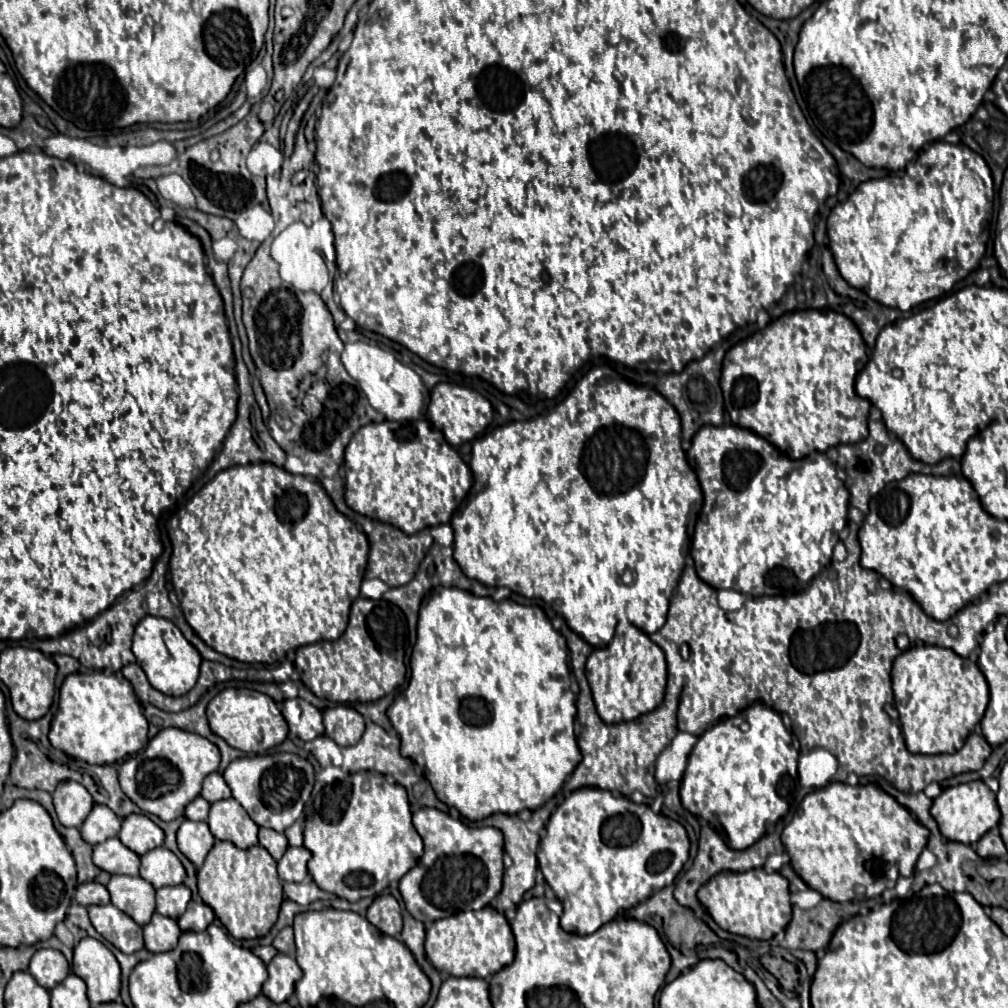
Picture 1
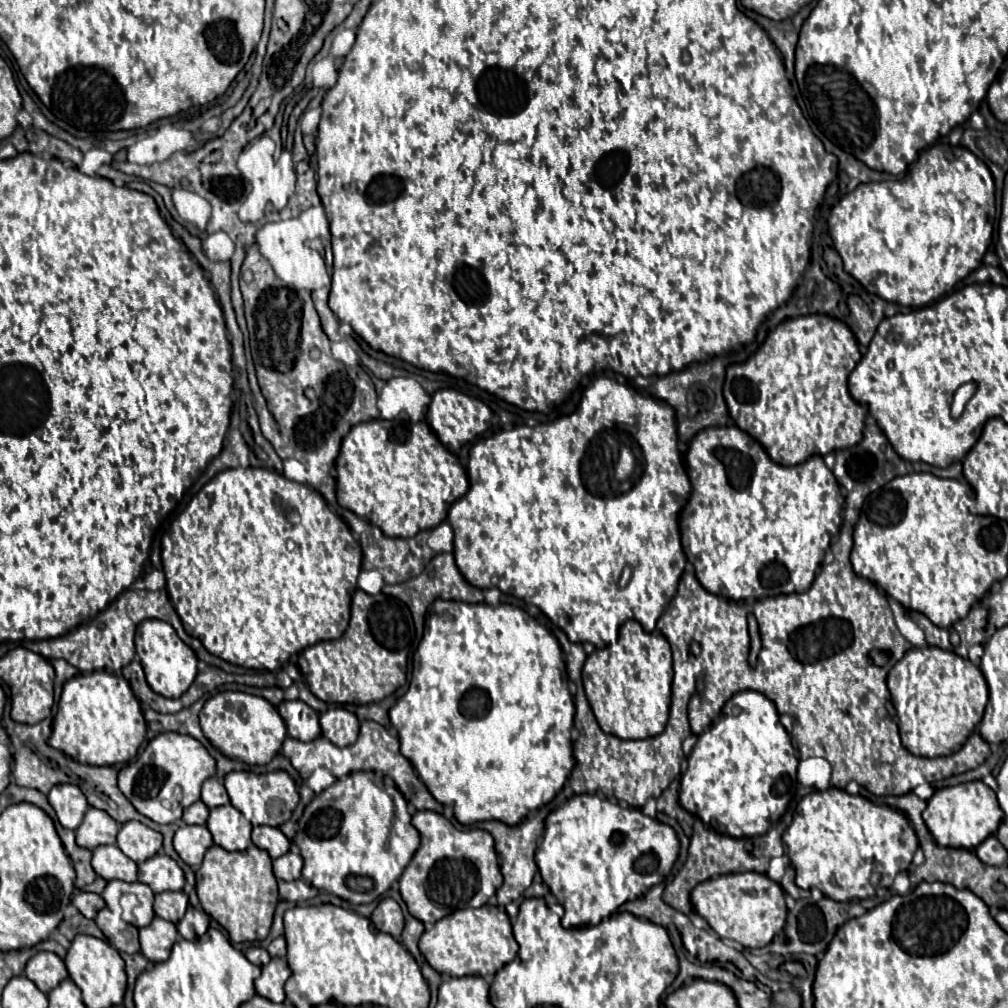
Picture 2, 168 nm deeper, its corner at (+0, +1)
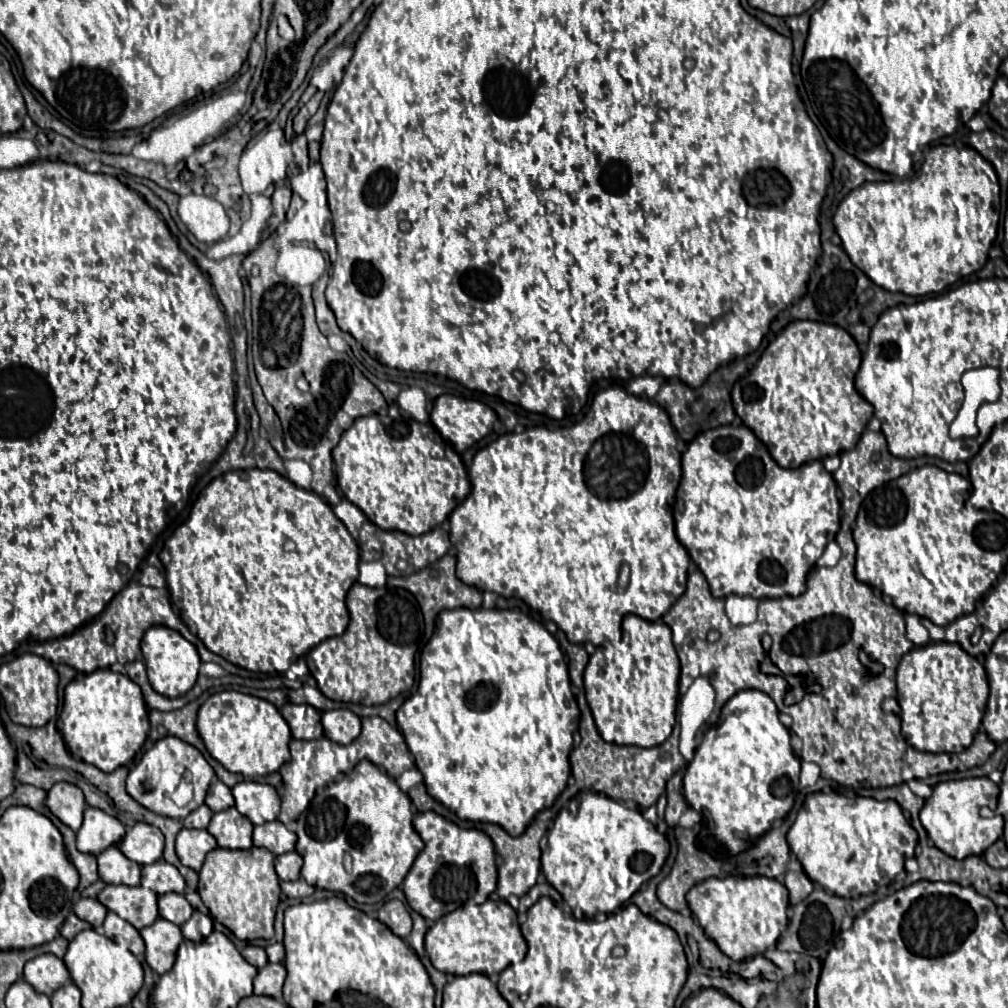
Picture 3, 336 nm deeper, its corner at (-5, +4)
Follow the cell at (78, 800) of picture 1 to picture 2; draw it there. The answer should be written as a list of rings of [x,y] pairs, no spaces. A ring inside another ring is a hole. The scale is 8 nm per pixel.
[[[72,783],[52,787],[52,791],[48,793],[48,801],[56,811],[60,825],[66,829],[76,829],[82,823],[84,813],[88,809],[84,793],[80,791],[78,785]]]

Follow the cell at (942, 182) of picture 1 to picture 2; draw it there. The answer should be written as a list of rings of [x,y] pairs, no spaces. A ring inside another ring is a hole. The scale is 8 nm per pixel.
[[[938,143],[932,145],[928,149],[924,149],[920,153],[920,157],[916,159],[916,163],[910,165],[908,173],[900,179],[888,179],[888,181],[880,181],[880,183],[860,183],[852,193],[848,193],[832,211],[830,211],[830,237],[834,241],[834,249],[838,251],[838,255],[844,261],[844,271],[848,271],[854,279],[858,279],[868,291],[880,295],[886,301],[892,303],[900,303],[904,307],[924,307],[930,301],[942,297],[944,293],[950,293],[952,287],[962,281],[968,273],[972,273],[974,269],[978,269],[982,265],[982,257],[988,249],[988,243],[992,239],[992,229],[994,229],[994,219],[996,217],[995,207],[995,186],[994,180],[987,165],[984,165],[976,155],[972,155],[966,147],[952,147],[946,143]]]

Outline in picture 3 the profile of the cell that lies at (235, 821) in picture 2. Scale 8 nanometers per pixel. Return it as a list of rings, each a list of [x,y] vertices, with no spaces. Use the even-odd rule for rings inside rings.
[[[227,808],[223,812],[213,814],[207,830],[217,840],[219,848],[249,850],[253,846],[253,824],[245,816],[241,816],[237,808]]]

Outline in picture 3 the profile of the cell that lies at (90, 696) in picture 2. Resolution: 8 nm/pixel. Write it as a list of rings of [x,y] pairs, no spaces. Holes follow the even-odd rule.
[[[113,670],[77,674],[65,688],[57,728],[73,758],[93,764],[101,772],[113,772],[135,758],[149,734],[147,706],[141,688],[137,688],[129,676]]]

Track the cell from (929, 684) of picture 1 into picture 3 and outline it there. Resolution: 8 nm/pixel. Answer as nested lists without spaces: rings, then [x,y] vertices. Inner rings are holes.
[[[929,642],[907,652],[897,668],[897,702],[901,706],[901,732],[909,746],[923,752],[963,752],[977,734],[989,696],[985,668],[959,644]]]

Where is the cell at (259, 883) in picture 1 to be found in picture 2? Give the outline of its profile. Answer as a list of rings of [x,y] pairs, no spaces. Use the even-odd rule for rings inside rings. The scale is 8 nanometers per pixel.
[[[212,845],[206,851],[202,867],[196,871],[196,891],[204,911],[228,931],[232,943],[262,941],[270,931],[274,909],[280,901],[272,859],[256,845],[232,853]]]

